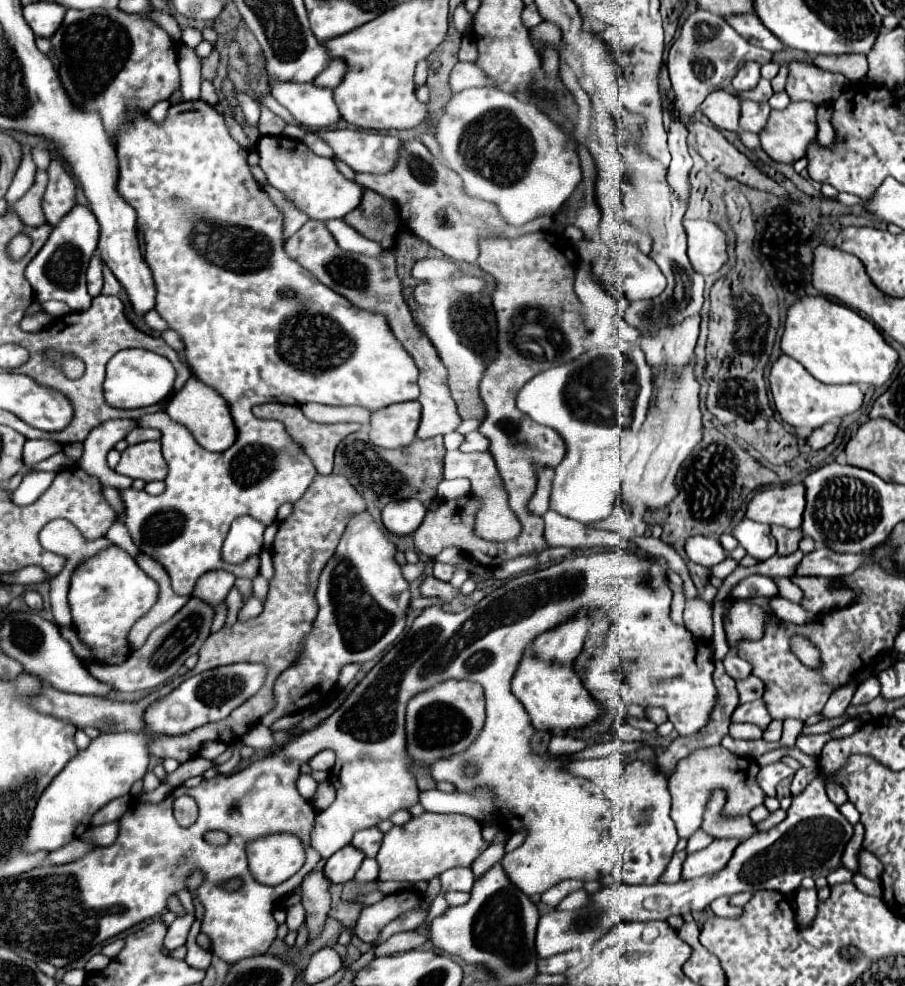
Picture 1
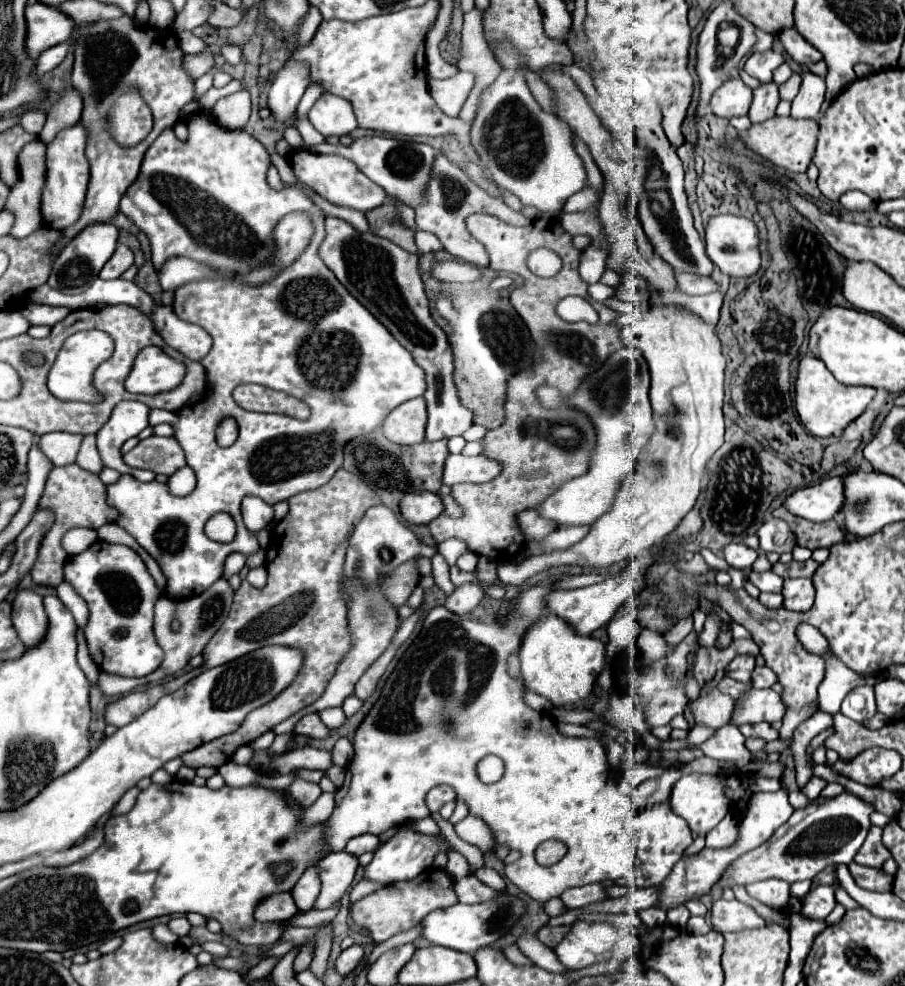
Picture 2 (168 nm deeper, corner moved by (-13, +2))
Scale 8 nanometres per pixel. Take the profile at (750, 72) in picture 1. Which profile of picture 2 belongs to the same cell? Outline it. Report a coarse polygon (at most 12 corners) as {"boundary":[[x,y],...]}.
{"boundary":[[780,50],[752,54],[744,70],[756,80],[772,82],[784,62]]}

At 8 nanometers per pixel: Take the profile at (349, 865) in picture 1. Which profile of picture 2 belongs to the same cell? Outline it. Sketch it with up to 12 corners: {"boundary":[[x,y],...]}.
{"boundary":[[330,852],[318,862],[322,892],[314,908],[330,908],[352,884],[358,858]]}

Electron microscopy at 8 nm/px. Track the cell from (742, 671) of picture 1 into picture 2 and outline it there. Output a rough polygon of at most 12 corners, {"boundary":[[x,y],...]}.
{"boundary":[[768,666],[752,672],[754,688],[770,688],[776,674]]}

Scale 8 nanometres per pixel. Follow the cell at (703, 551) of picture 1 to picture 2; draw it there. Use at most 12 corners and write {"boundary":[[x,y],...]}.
{"boundary":[[728,544],[724,560],[746,570],[758,554],[744,544]]}

